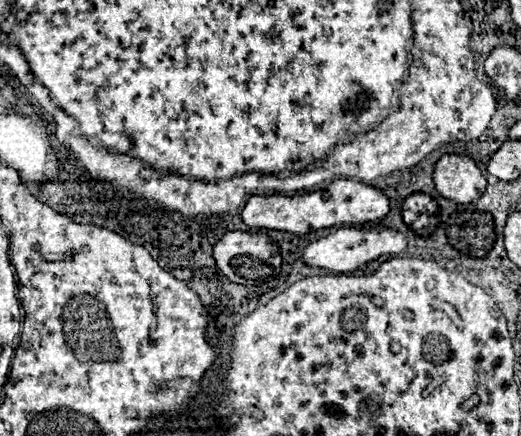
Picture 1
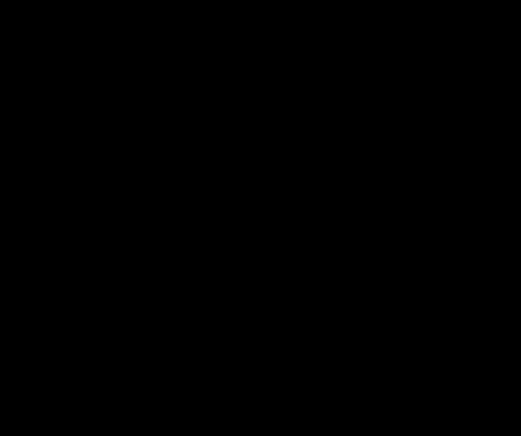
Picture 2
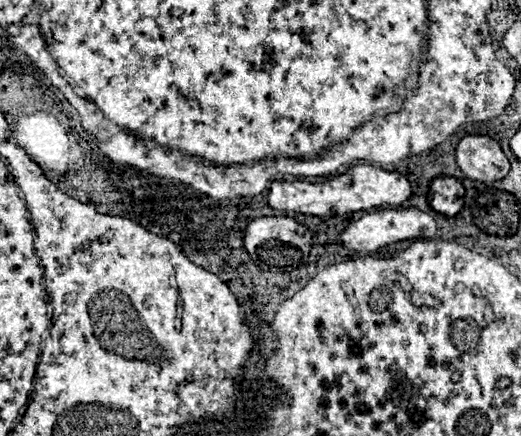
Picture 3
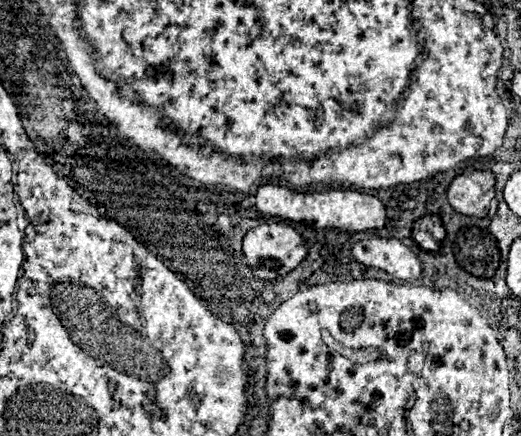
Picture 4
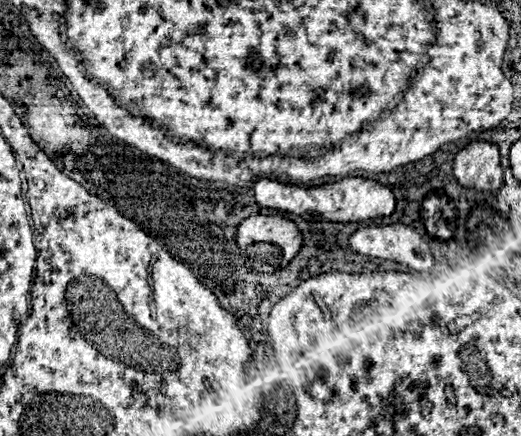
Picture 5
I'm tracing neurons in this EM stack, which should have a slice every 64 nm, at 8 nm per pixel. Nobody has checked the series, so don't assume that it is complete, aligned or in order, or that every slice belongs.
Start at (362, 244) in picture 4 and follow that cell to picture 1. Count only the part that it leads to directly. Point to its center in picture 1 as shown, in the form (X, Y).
(346, 250)

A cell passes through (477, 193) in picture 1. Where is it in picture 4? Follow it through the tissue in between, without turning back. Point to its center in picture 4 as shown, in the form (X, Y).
(472, 193)

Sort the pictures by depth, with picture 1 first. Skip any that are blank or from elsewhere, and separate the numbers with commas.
1, 3, 5, 4

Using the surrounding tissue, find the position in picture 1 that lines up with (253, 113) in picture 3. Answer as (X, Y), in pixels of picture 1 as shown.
(231, 125)

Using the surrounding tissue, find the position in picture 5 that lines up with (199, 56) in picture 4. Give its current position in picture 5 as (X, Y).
(190, 53)

